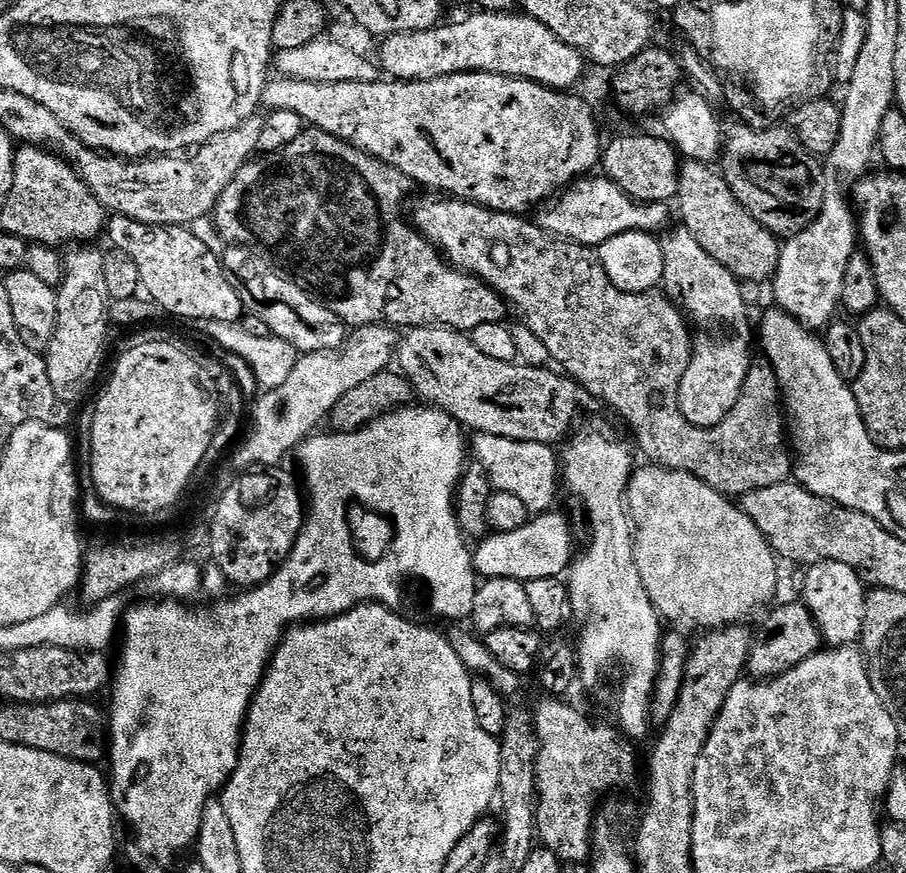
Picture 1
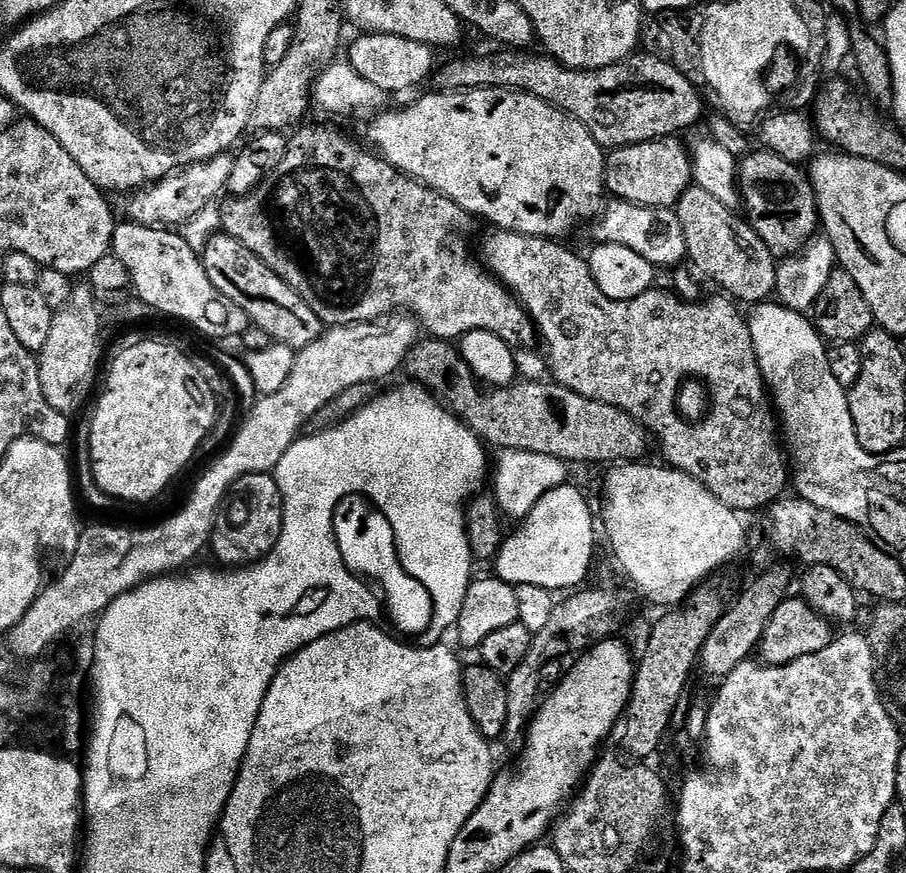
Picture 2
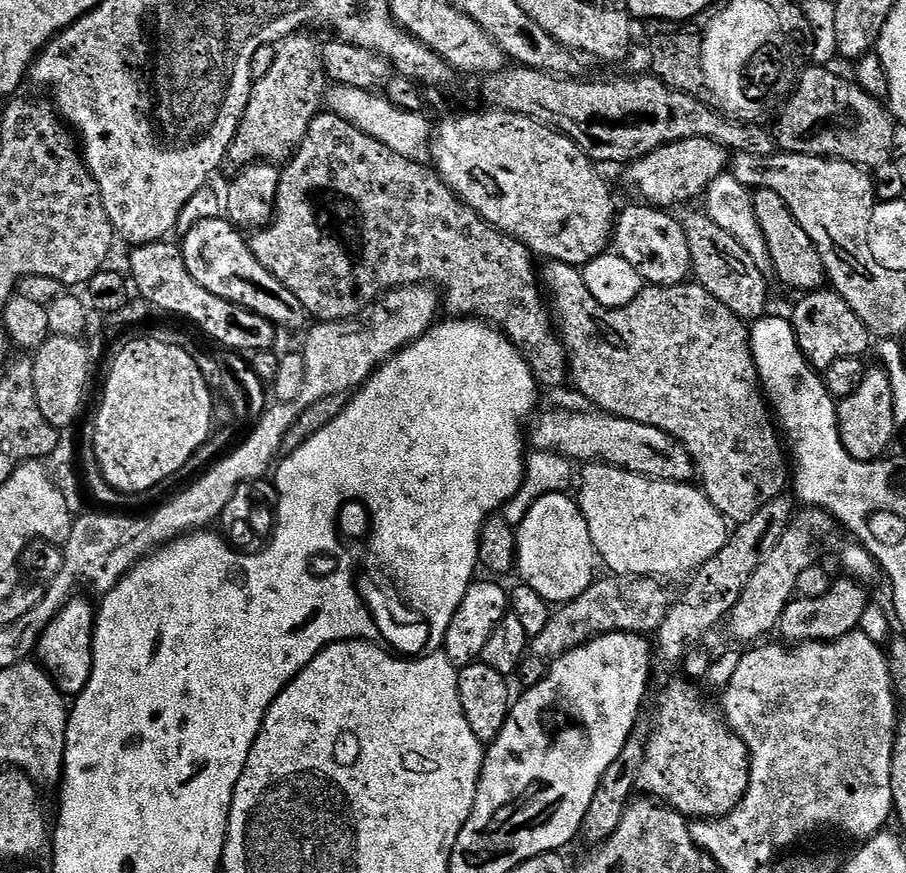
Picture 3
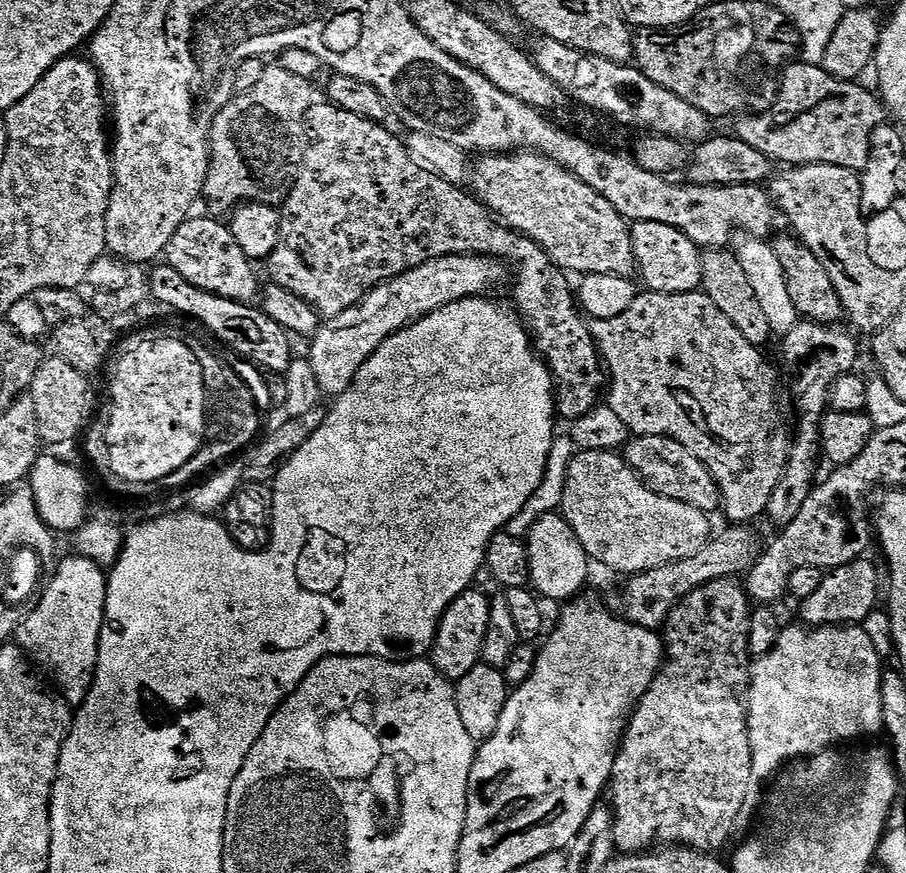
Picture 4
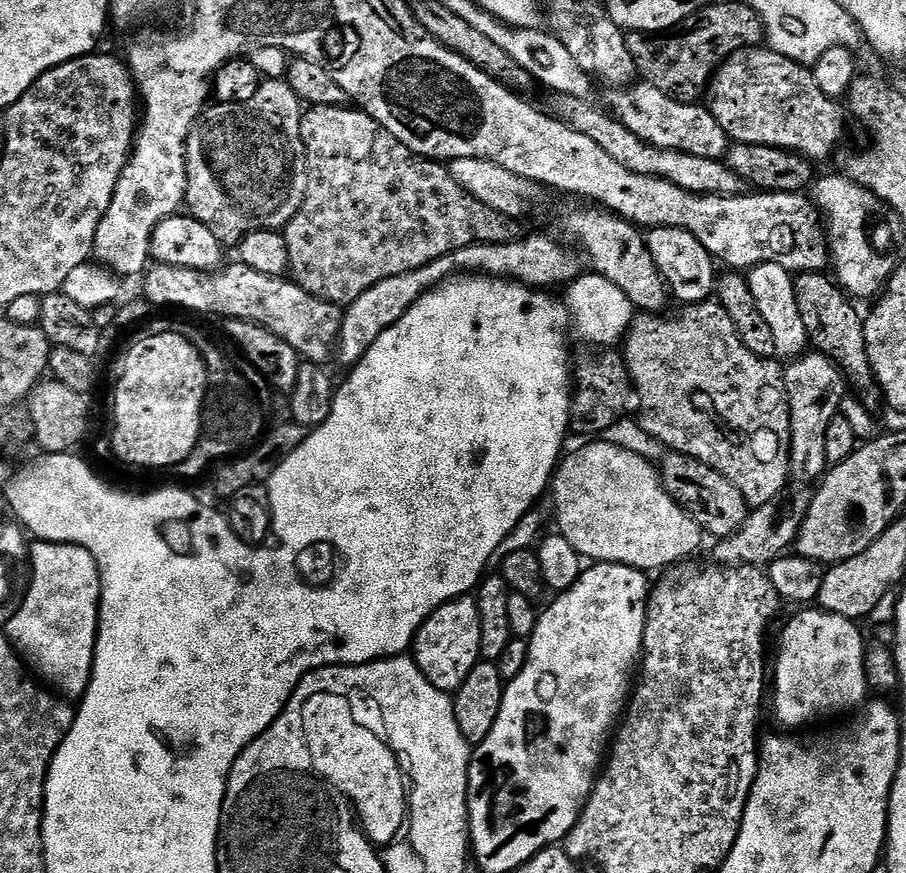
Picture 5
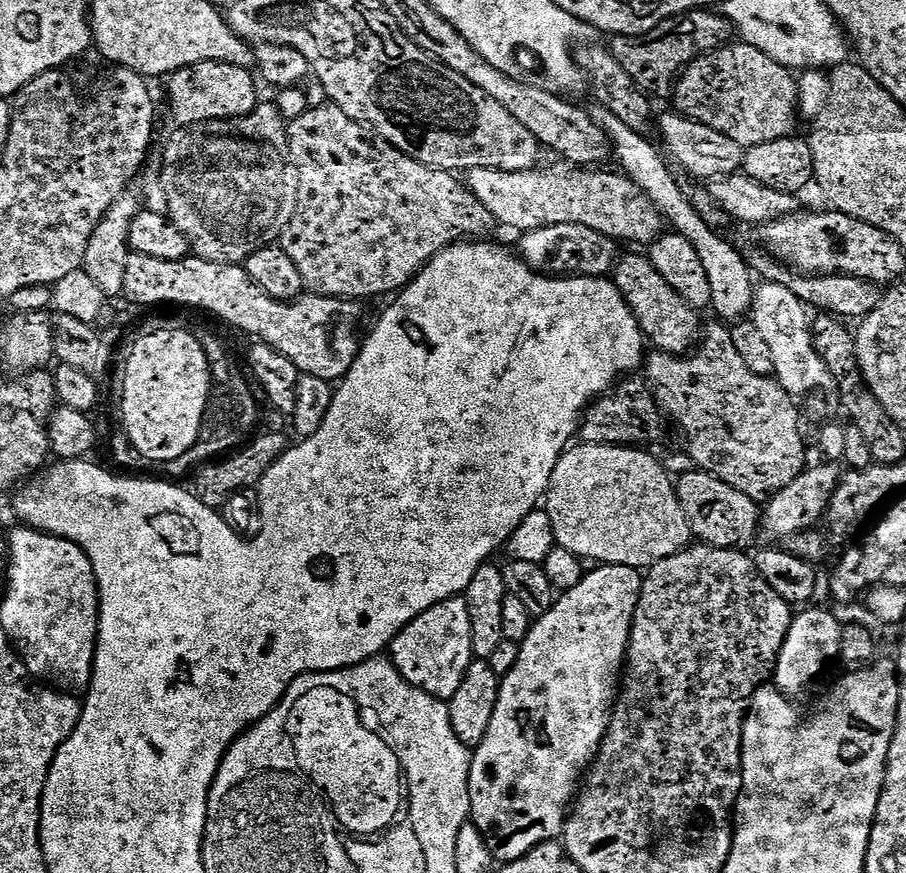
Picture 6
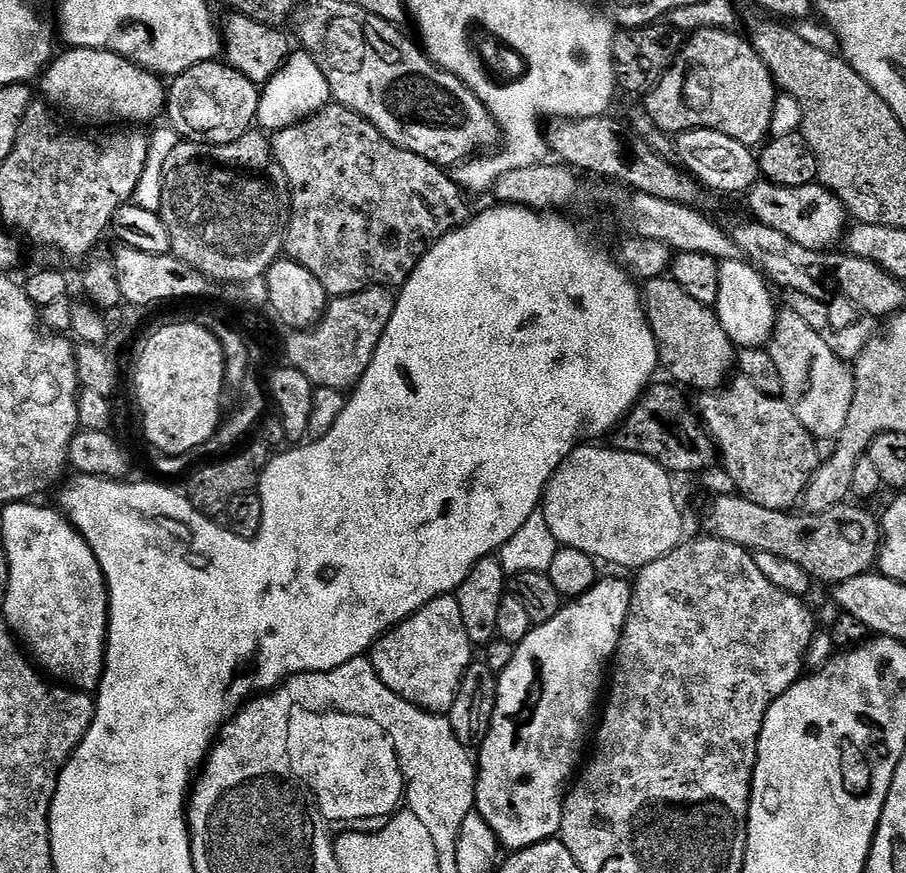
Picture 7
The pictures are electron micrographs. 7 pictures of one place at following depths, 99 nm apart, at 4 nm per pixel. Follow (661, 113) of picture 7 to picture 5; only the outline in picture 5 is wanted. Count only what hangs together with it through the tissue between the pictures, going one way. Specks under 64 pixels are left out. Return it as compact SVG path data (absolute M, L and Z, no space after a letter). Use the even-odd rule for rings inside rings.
M749 46L741 52L733 52L732 57L721 64L706 89L706 107L714 114L718 126L726 130L729 141L774 146L787 152L796 152L809 162L826 159L844 136L845 105L818 90L811 67L791 61L767 46Z

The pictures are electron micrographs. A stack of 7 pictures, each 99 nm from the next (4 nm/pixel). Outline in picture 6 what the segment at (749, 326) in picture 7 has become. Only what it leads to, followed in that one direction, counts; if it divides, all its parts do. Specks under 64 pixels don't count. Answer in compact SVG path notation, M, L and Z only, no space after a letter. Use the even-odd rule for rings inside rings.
M593 103L590 113L594 122L598 122L598 126L602 126L604 133L608 136L611 147L614 149L614 156L620 159L620 164L624 167L621 168L623 175L631 178L656 203L670 225L671 231L675 235L686 237L698 250L698 258L702 258L702 267L710 278L711 311L716 311L721 316L717 317L724 322L736 322L747 317L752 307L754 291L754 283L752 284L754 272L749 261L747 264L743 254L726 237L720 236L724 234L714 230L711 224L701 218L698 210L694 210L692 203L682 194L680 180L672 177L665 153L659 147L656 149L648 141L647 135L630 130L626 122L614 118L614 114L610 114L610 110L606 110L601 104Z

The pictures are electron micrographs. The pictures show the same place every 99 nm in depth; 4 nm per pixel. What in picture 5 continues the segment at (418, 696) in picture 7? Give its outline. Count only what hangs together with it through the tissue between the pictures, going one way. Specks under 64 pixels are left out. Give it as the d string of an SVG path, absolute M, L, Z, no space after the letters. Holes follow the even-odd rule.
M469 594L434 609L416 632L416 639L410 652L418 670L426 674L426 678L433 686L443 692L455 694L462 686L462 682L466 682L470 670L474 670L474 666L481 663L481 642L482 630L478 618L478 606L475 595Z

